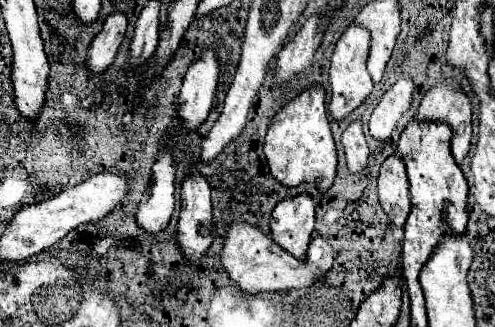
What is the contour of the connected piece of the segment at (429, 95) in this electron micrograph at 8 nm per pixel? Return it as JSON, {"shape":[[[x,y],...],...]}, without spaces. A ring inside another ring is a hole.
{"shape":[[[442,78],[438,84],[426,90],[416,116],[420,120],[448,122],[454,128],[452,154],[456,162],[462,164],[472,140],[472,102],[462,86]]]}

